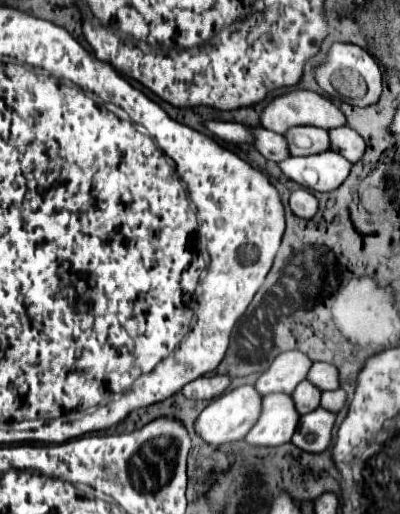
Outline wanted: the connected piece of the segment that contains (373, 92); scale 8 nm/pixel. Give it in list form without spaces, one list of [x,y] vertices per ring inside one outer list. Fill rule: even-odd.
[[[335,43],[335,45],[331,47],[331,51],[329,51],[329,61],[327,61],[325,65],[317,67],[317,83],[319,83],[319,85],[323,87],[323,91],[329,93],[333,99],[343,99],[343,101],[347,101],[349,105],[357,105],[357,107],[375,105],[375,103],[379,101],[379,97],[381,97],[381,91],[383,91],[383,79],[381,79],[381,69],[379,69],[377,61],[375,61],[365,49],[361,49],[361,47],[353,45],[353,43]],[[345,69],[347,69],[347,71],[357,71],[357,73],[365,79],[365,83],[367,83],[367,93],[365,93],[363,99],[349,99],[349,97],[343,99],[343,95],[335,89],[333,77],[335,77],[335,73],[345,71]]]

